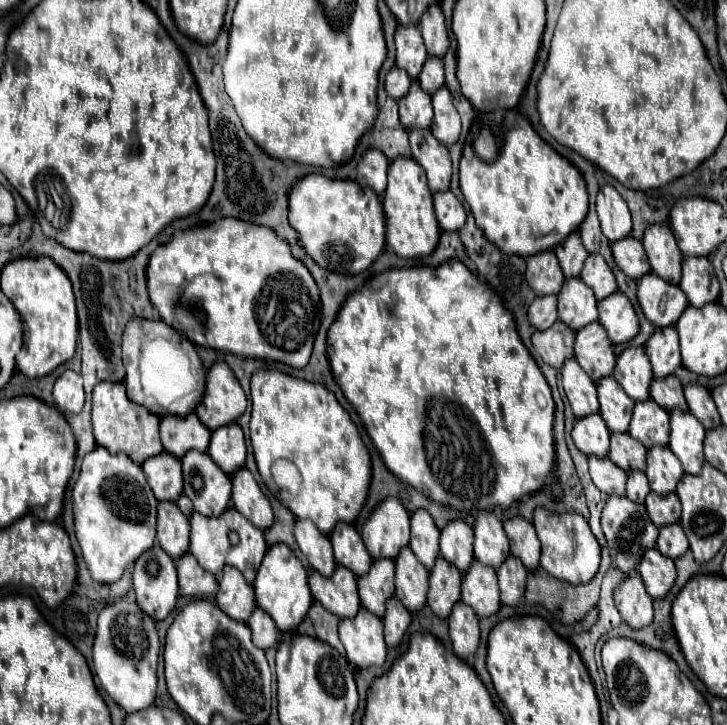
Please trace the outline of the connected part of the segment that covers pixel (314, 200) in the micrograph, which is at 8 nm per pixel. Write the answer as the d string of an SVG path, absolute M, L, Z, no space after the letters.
M320 173L306 175L290 191L290 225L298 229L300 243L310 253L310 257L320 267L340 275L358 275L366 271L386 247L386 241L384 241L386 217L382 213L381 198L372 189L360 187L356 181L328 179Z

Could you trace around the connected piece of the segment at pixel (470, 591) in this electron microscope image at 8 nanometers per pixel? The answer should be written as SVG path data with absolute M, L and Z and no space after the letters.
M474 561L462 577L462 601L466 601L478 617L494 615L500 609L496 571Z

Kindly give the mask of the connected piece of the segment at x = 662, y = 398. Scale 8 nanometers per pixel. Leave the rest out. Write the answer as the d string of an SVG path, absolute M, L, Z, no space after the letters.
M674 375L664 377L664 379L654 379L650 395L658 405L662 405L662 409L688 411L688 405L684 399L684 387L680 379Z

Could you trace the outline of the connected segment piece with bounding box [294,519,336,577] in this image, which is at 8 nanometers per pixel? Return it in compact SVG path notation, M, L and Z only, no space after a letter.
M296 519L296 541L308 559L308 563L324 577L330 577L336 569L334 555L330 553L330 539L322 535L310 519Z

